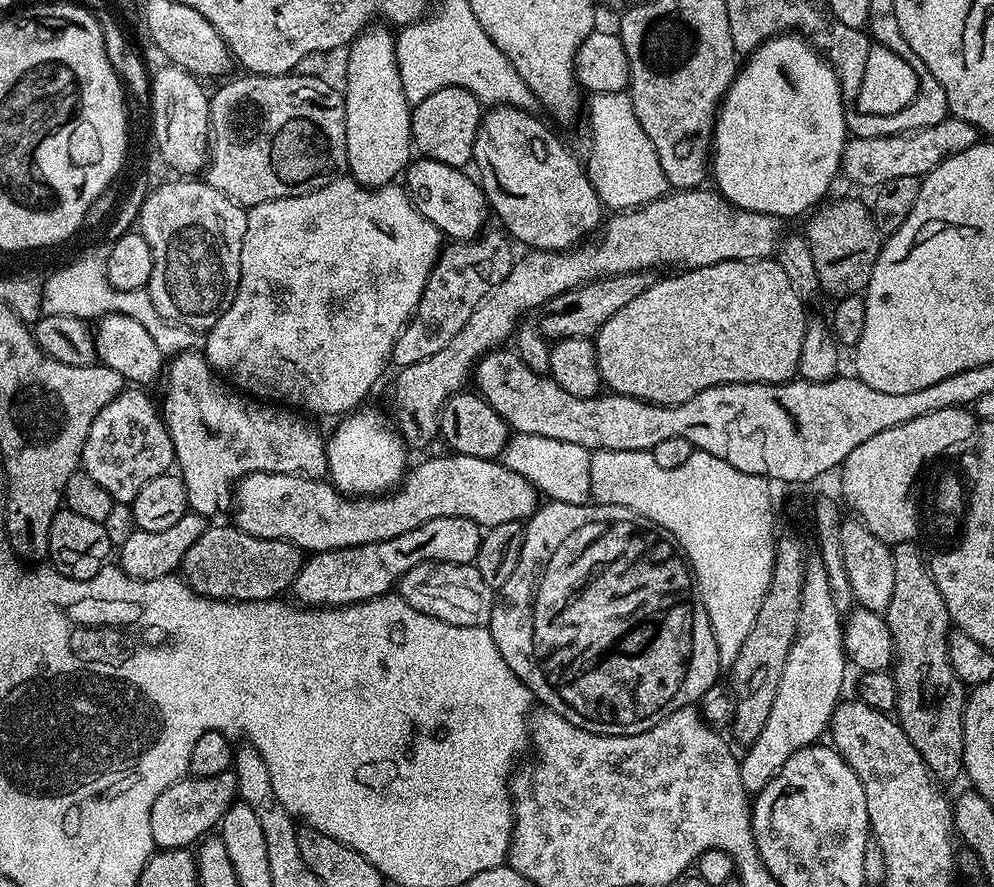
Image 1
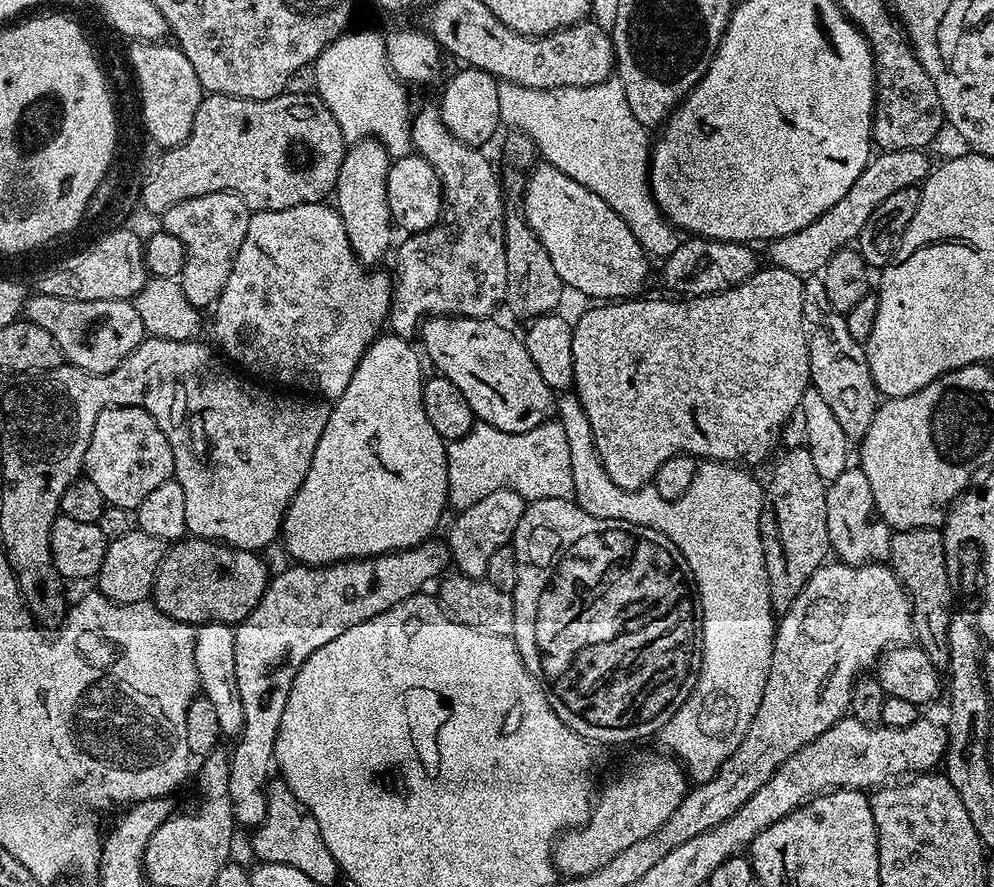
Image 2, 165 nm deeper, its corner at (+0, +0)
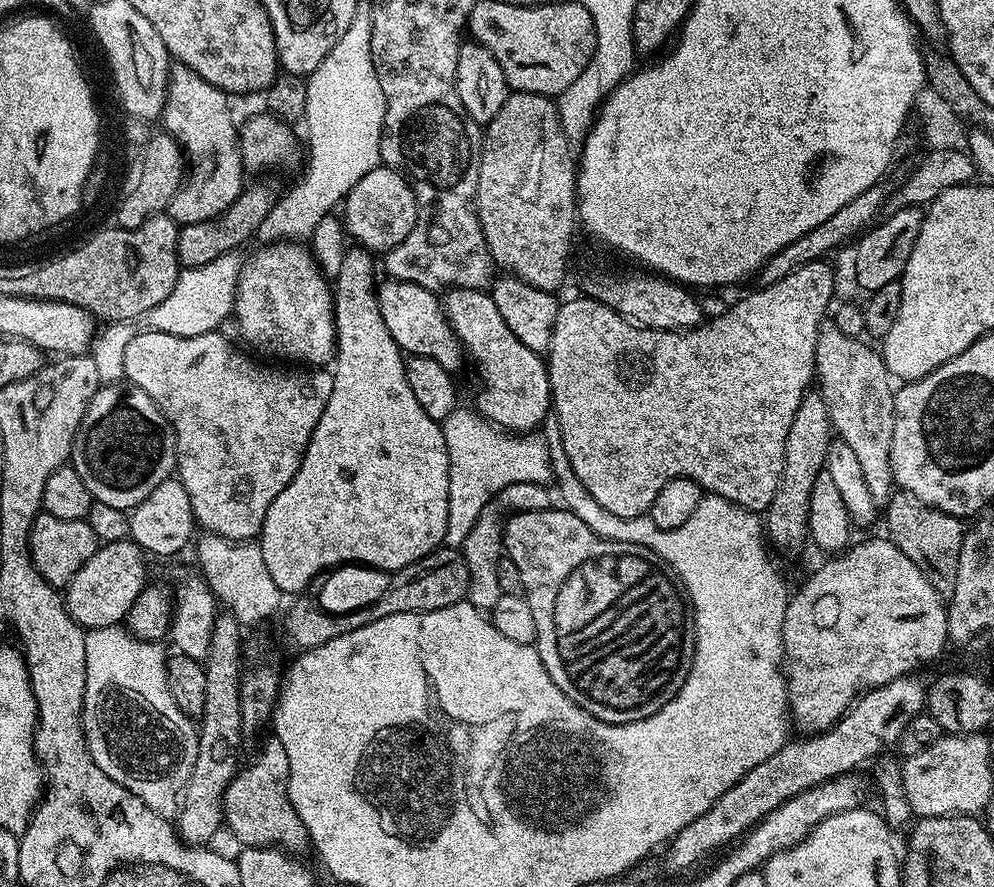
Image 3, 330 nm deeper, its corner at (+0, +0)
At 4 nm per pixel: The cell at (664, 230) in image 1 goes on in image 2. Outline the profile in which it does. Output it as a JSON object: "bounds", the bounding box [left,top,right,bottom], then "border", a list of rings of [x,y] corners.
{"bounds":[767,148,930,278],"border":[[[918,148],[910,150],[894,150],[893,152],[881,151],[873,155],[868,165],[858,174],[858,182],[846,190],[842,202],[834,202],[826,214],[814,218],[810,226],[802,230],[794,230],[794,234],[786,234],[782,238],[771,241],[767,245],[771,267],[790,270],[790,274],[807,278],[823,273],[824,268],[843,248],[849,247],[853,242],[859,241],[862,226],[870,219],[870,214],[882,206],[890,194],[903,188],[915,188],[927,180],[930,163],[924,157],[925,153]]]}

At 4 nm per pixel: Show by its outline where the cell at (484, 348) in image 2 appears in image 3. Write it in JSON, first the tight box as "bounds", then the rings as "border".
{"bounds":[376,279,466,373],"border":[[[385,279],[376,289],[378,306],[382,310],[382,318],[386,321],[386,330],[390,330],[390,338],[394,338],[400,351],[408,356],[425,356],[434,358],[438,366],[450,373],[459,373],[460,363],[465,363],[466,353],[460,347],[460,339],[454,334],[450,322],[444,313],[441,297],[428,288],[418,286],[414,282]]]}

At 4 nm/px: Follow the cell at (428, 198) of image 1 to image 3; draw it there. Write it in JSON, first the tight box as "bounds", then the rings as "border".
{"bounds":[342,166,416,254],"border":[[[381,166],[370,170],[348,191],[342,201],[342,223],[345,233],[357,245],[373,254],[386,254],[398,246],[416,225],[416,195],[403,171]]]}

